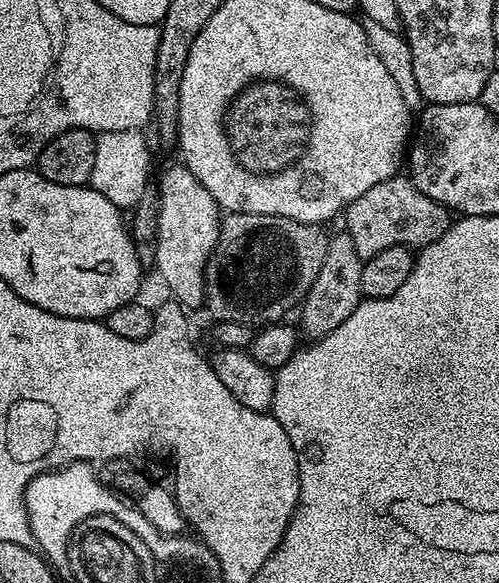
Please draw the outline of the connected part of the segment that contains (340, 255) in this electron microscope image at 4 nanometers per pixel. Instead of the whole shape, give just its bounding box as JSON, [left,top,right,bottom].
[298,232,364,339]

